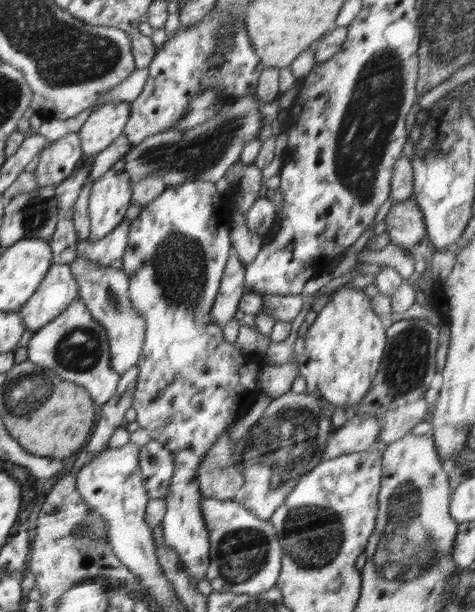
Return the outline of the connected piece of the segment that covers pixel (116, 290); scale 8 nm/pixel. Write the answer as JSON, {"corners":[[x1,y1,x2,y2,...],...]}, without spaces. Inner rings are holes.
{"corners":[[76,255,74,261,69,263,72,275,79,285,78,298,81,299,92,314,106,330,109,339,110,366,118,373,126,372,136,365,142,356,142,347,145,340,145,319,134,309,129,298,129,281,127,275,118,268,108,268,91,263]]}

